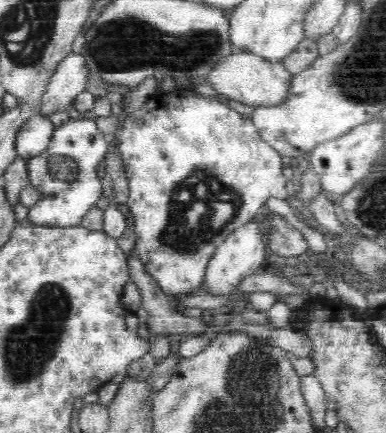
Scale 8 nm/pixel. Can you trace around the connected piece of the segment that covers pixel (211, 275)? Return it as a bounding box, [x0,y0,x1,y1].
[203,218,266,299]

